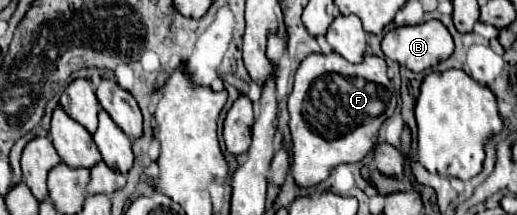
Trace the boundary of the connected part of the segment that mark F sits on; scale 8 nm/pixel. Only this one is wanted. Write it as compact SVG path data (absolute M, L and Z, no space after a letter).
M317 53L301 61L287 105L293 143L291 175L299 187L315 187L337 165L357 163L373 151L379 127L393 115L397 99L381 57L367 53L365 61L355 65L337 53Z

